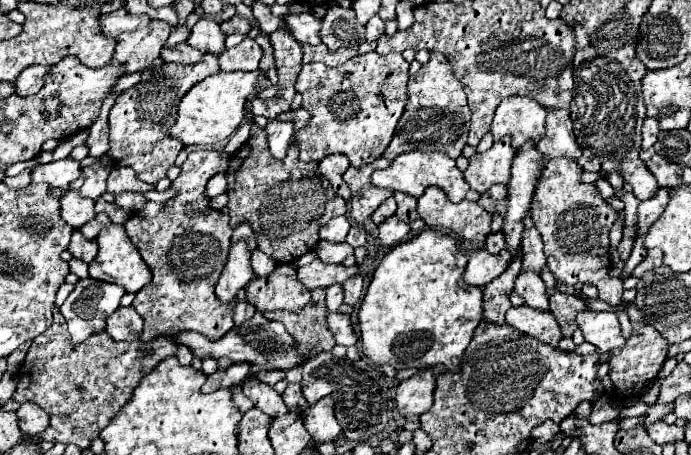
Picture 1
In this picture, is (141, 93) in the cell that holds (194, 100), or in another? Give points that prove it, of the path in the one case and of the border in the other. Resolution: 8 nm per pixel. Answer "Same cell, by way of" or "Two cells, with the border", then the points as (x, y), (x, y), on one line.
Two cells, with the border (173, 125), (177, 114), (177, 107), (184, 94), (187, 94), (188, 90), (192, 89), (192, 86), (195, 86), (208, 76)

